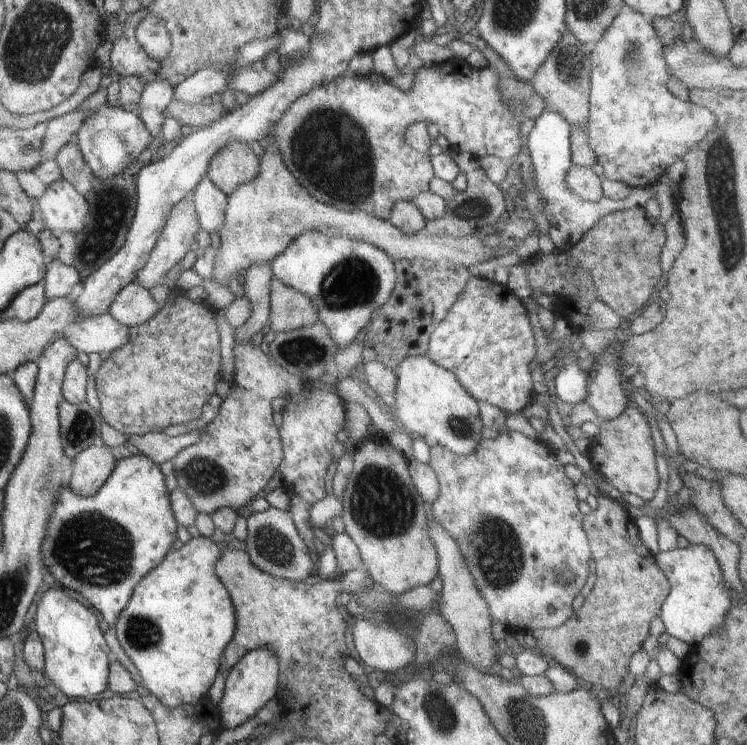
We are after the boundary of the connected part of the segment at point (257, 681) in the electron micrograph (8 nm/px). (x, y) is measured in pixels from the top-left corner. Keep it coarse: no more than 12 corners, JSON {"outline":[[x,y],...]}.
{"outline":[[269,644],[228,672],[223,728],[254,717],[276,696],[279,656]]}

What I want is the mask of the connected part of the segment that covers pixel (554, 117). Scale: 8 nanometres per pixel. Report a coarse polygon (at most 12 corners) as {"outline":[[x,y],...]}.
{"outline":[[548,108],[528,136],[550,240],[568,250],[614,211],[643,206],[656,184],[624,200],[577,197],[565,176],[571,126]]}

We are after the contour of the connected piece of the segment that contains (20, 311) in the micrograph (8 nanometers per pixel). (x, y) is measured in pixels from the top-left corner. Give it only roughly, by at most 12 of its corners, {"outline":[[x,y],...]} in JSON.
{"outline":[[43,283],[15,296],[7,315],[31,321],[46,301]]}

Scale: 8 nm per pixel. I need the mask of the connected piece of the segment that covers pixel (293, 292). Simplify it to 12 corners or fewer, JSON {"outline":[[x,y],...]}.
{"outline":[[273,277],[268,329],[276,333],[319,318],[302,292]]}

